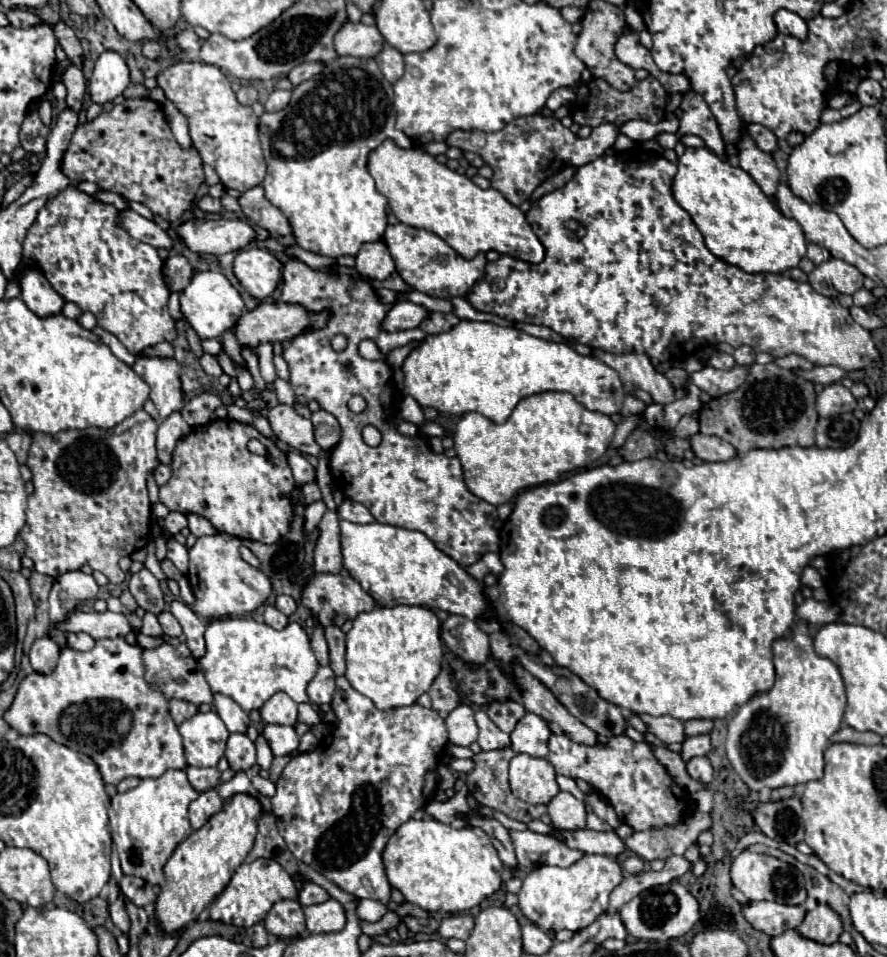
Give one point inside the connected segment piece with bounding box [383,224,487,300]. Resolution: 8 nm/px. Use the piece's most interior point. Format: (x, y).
(427, 263)

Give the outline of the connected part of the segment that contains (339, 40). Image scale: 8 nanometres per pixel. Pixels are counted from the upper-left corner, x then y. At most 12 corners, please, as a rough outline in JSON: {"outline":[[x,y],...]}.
{"outline":[[345,22],[333,38],[339,56],[373,58],[383,50],[375,26]]}

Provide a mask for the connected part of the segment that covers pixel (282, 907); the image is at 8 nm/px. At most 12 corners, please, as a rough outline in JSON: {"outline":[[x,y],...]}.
{"outline":[[297,900],[277,902],[265,928],[277,938],[305,934],[305,916]]}

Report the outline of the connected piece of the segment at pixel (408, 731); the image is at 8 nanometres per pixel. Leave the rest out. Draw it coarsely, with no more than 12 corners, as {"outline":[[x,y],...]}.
{"outline":[[343,676],[271,810],[291,854],[387,906],[383,848],[437,788],[445,720]]}

